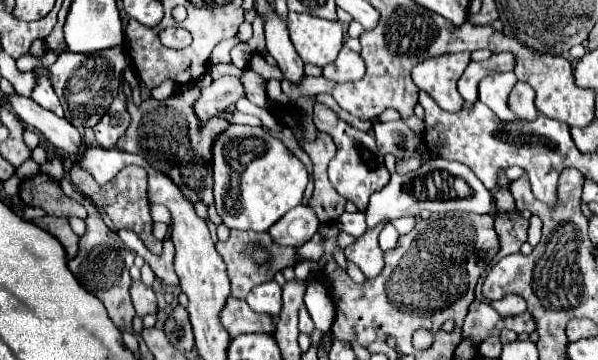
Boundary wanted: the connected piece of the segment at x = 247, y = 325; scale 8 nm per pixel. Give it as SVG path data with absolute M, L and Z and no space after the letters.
M232 296L228 298L220 318L232 338L240 334L248 334L248 332L268 332L268 334L274 332L274 322L270 316L252 312L246 300L238 300Z

